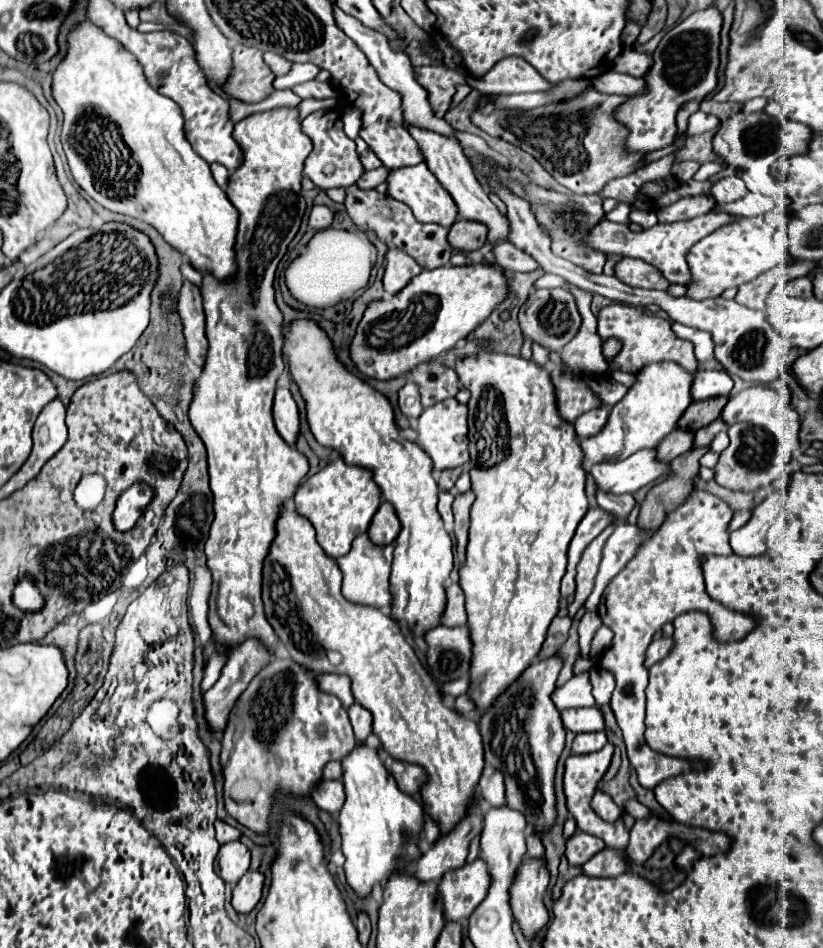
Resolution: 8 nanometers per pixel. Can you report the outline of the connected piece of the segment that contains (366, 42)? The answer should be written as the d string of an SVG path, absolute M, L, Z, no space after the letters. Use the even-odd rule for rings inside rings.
M334 8L336 10L336 20L338 20L338 26L360 46L360 50L366 54L366 58L370 60L370 64L376 68L378 72L378 78L392 90L396 90L400 96L402 96L402 114L404 114L404 120L406 124L412 124L418 128L426 128L426 130L432 130L440 136L446 136L446 138L454 138L456 140L456 134L452 130L452 126L444 120L444 118L436 118L432 108L430 108L430 102L428 102L428 92L414 80L414 74L412 74L412 64L408 60L408 56L404 52L394 52L390 50L388 46L388 40L384 34L364 26L360 20L354 20L352 16L344 14L340 8Z

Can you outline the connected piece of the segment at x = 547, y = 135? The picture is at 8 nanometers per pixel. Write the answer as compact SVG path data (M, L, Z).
M588 90L570 104L548 104L534 110L494 110L490 116L484 116L480 106L486 104L488 98L482 98L472 114L472 120L490 136L502 138L532 154L562 186L576 194L594 194L600 192L612 178L626 176L642 166L642 156L622 156L616 148L618 144L614 144L622 128L610 120L610 112L614 112L622 100L622 96Z

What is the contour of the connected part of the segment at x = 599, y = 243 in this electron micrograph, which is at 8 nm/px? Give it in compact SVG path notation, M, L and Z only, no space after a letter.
M708 212L706 216L698 216L694 220L682 220L678 224L656 224L654 228L642 230L642 232L632 232L628 226L624 224L614 224L610 220L602 220L598 222L580 242L598 250L598 252L612 252L612 254L620 254L620 256L630 256L630 258L640 258L652 266L656 266L662 276L668 282L676 282L676 284L688 284L690 280L690 270L686 270L686 254L690 252L690 248L700 242L704 238L704 234L712 234L716 228L732 222L732 214L724 214L724 212Z

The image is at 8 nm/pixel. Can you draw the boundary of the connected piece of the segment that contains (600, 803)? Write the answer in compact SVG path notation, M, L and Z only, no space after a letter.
M596 794L592 798L592 810L606 822L616 822L620 818L620 806L616 806L610 794Z

